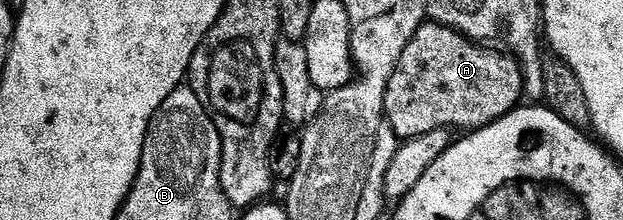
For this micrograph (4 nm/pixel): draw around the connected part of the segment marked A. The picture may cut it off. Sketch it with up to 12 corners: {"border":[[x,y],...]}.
{"border":[[428,20],[383,113],[400,140],[480,130],[524,98],[510,53]]}

